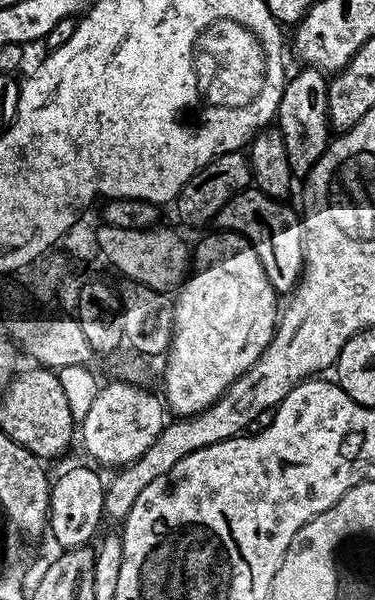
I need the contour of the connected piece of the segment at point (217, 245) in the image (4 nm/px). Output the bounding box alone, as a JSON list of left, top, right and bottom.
[161,230,279,417]

